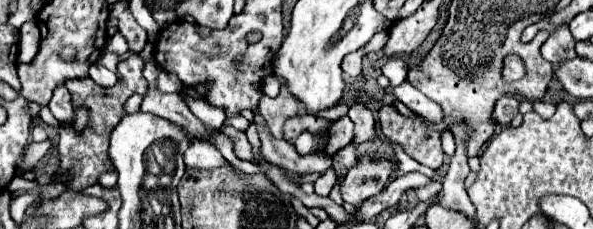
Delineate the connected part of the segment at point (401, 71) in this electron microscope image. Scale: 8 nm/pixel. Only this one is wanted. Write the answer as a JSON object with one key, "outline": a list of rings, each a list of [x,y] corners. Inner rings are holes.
{"outline":[[[403,59],[403,65],[397,63],[397,61],[389,61],[389,63],[385,63],[385,65],[383,65],[383,75],[389,77],[389,81],[391,81],[391,85],[389,85],[385,91],[391,93],[393,87],[401,85],[401,83],[405,81],[405,77],[407,77],[407,71],[409,71],[409,63],[407,63],[405,59]]]}

